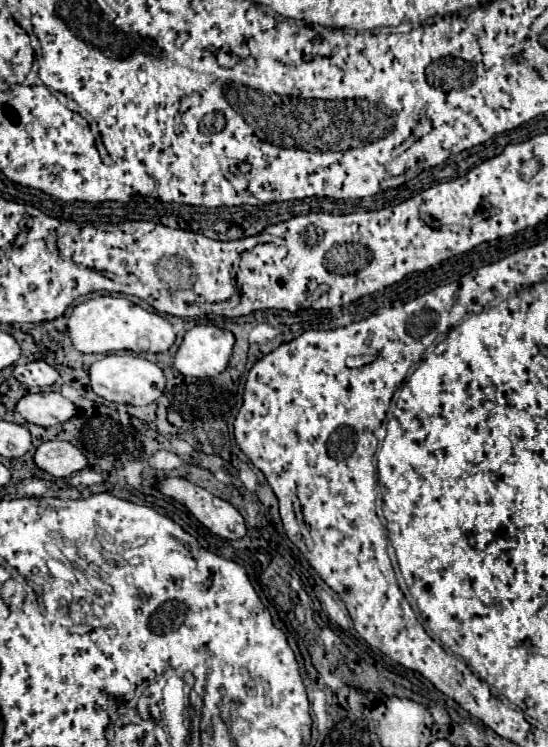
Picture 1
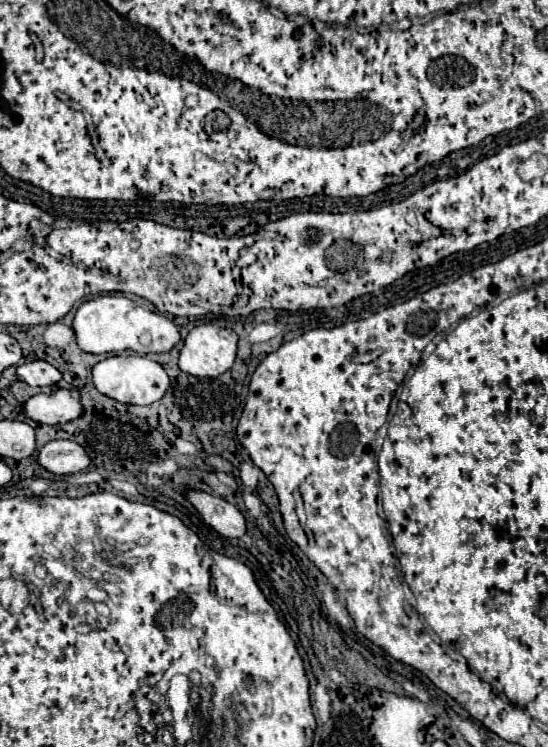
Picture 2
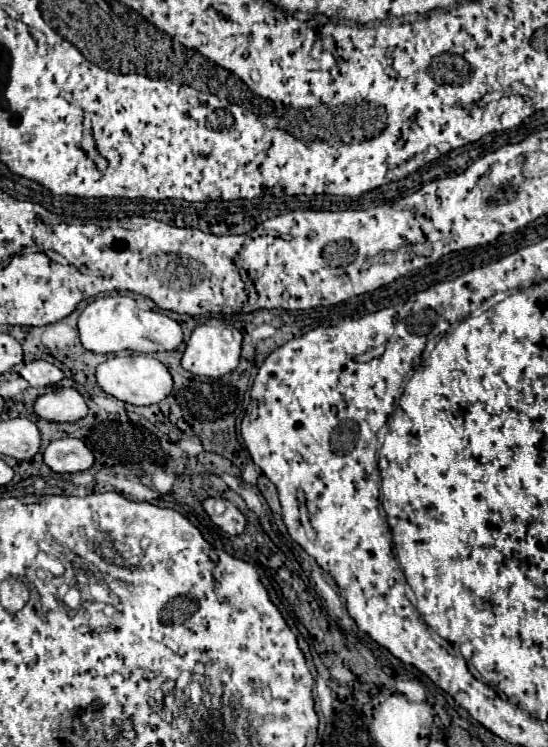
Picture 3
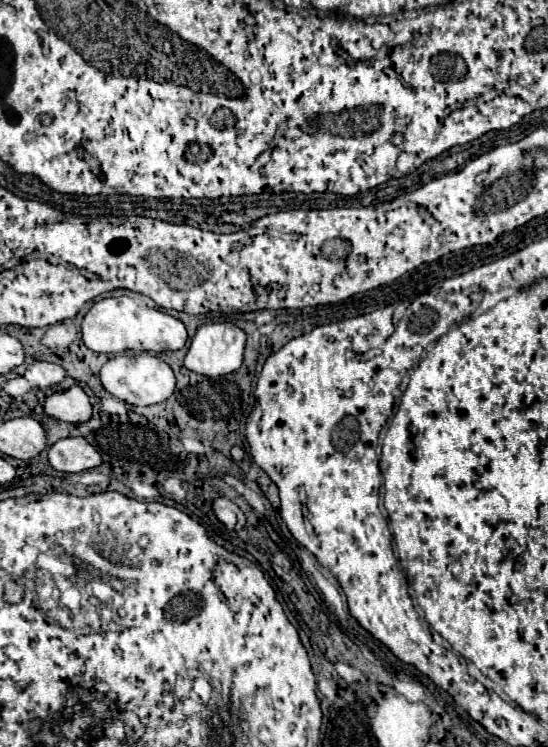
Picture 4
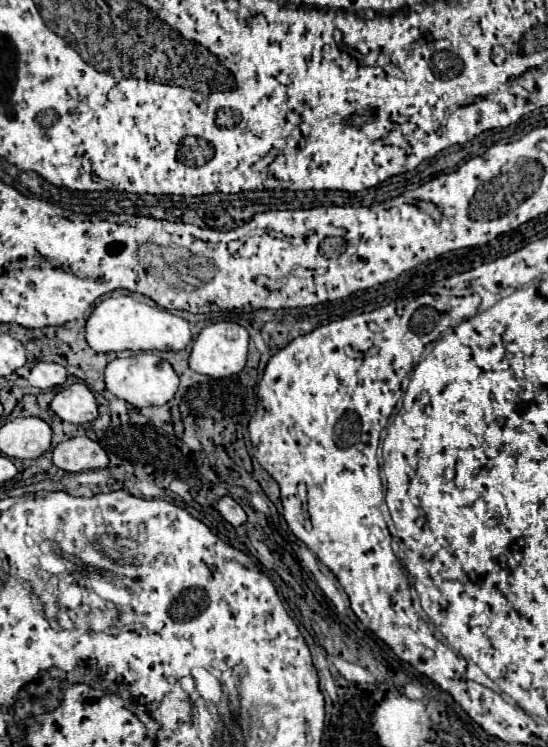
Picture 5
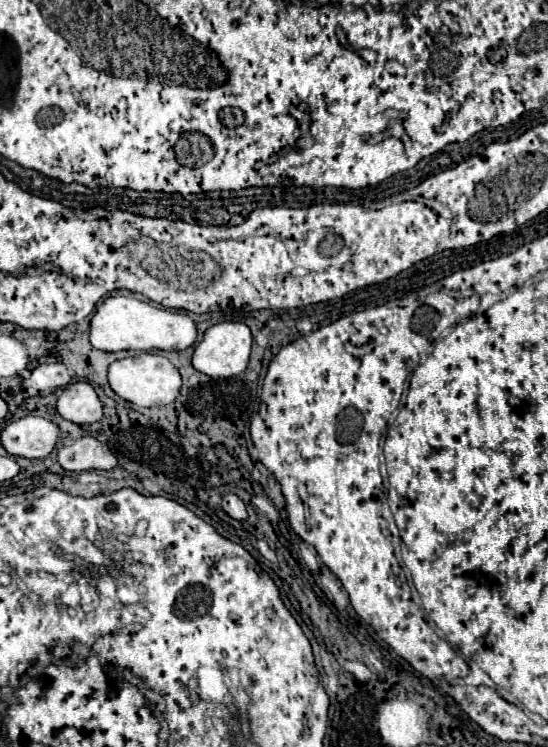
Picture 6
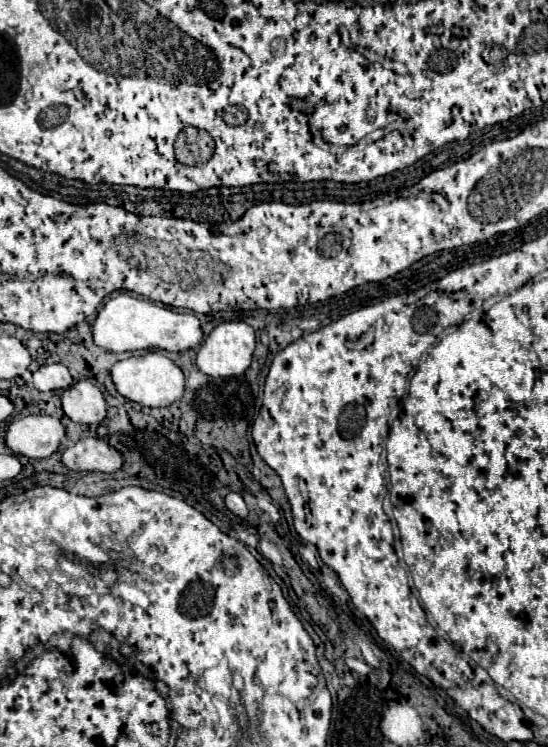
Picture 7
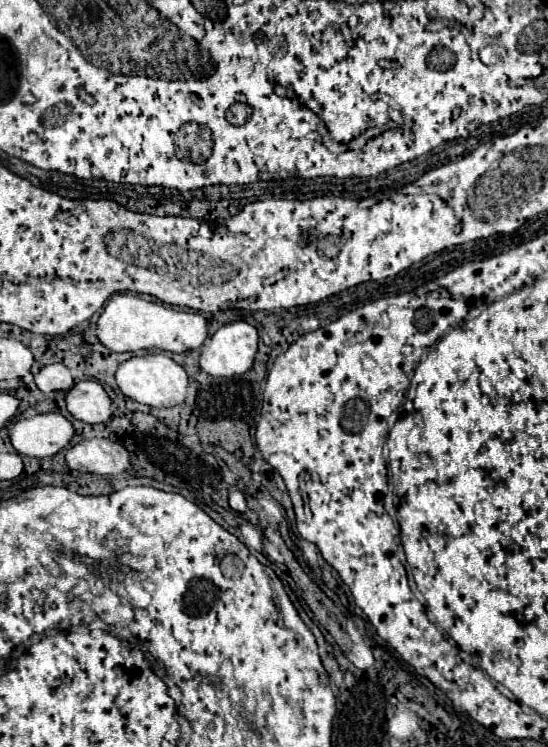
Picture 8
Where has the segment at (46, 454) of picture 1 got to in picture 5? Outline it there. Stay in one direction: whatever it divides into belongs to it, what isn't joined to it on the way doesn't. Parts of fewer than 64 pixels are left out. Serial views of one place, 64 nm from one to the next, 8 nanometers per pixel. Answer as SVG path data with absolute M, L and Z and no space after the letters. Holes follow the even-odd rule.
M78 436L72 440L66 440L54 448L54 464L66 472L82 472L82 470L96 470L106 468L110 464L110 458L106 450L86 438Z

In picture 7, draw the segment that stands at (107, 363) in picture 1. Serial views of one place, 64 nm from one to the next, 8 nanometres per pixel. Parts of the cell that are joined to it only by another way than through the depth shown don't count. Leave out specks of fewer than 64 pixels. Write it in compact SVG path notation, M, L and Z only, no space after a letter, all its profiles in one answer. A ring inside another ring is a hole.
M148 352L144 356L134 356L120 360L112 368L112 380L116 390L140 406L170 406L184 396L184 374L182 370L164 354Z

